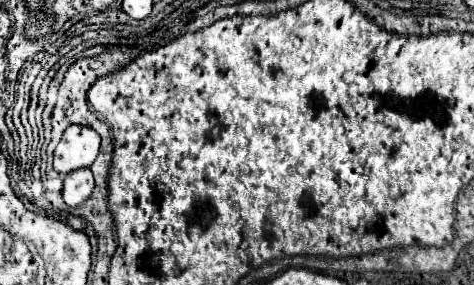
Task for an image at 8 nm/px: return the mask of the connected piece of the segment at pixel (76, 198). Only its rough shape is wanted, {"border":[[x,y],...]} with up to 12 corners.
{"border":[[90,169],[66,175],[62,197],[82,205],[94,191]]}

